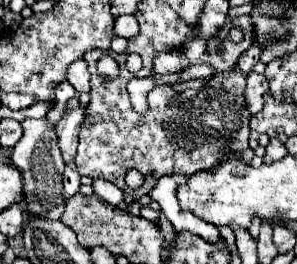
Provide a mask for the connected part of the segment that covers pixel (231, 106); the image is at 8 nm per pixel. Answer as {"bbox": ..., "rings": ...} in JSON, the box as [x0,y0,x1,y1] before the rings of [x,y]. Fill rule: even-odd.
{"bbox":[76,53,250,199],"rings":[[[86,53],[84,59],[88,63],[88,71],[92,75],[92,89],[90,89],[90,103],[86,107],[86,117],[80,129],[80,143],[78,143],[78,155],[76,155],[76,167],[80,175],[92,177],[92,179],[106,179],[110,183],[114,183],[116,187],[120,187],[126,195],[140,199],[144,195],[148,195],[156,181],[164,175],[194,175],[196,171],[202,169],[214,169],[220,163],[234,159],[236,155],[242,155],[250,145],[248,145],[248,137],[250,137],[250,111],[246,107],[246,97],[244,97],[244,89],[246,89],[246,73],[242,73],[238,69],[238,65],[234,65],[230,71],[224,73],[216,73],[198,93],[194,99],[186,99],[180,101],[176,99],[176,91],[172,85],[164,83],[164,85],[156,85],[150,93],[148,93],[148,105],[150,111],[146,115],[138,115],[130,103],[128,91],[126,91],[126,77],[116,77],[116,79],[104,79],[98,75],[96,67],[98,67],[98,59],[102,57],[102,53]],[[126,169],[138,169],[144,177],[146,183],[138,189],[138,191],[130,191],[124,183],[124,175]]]}

